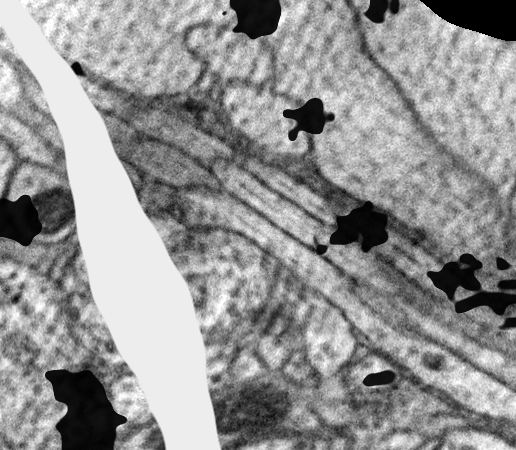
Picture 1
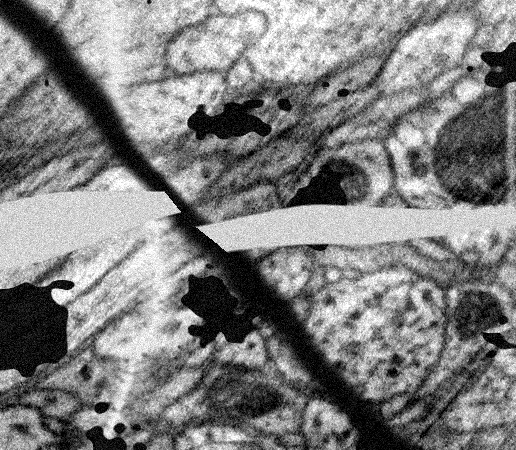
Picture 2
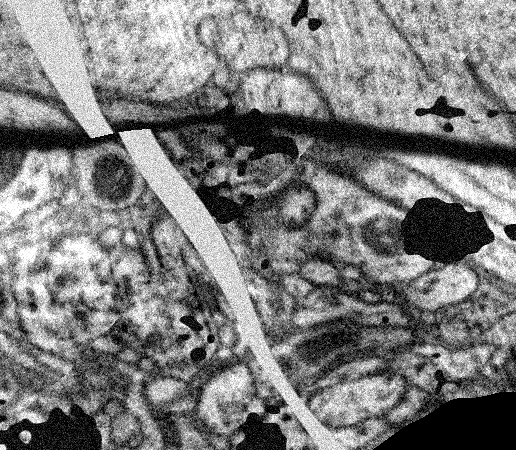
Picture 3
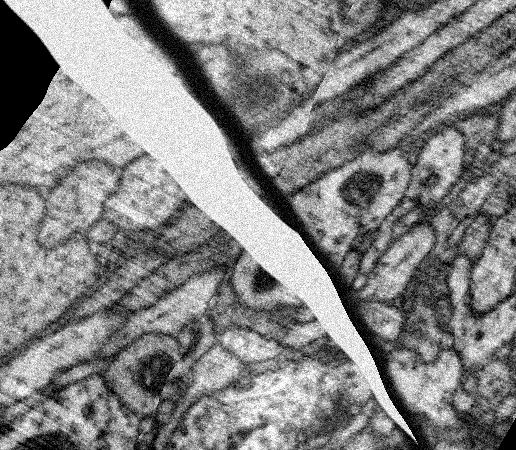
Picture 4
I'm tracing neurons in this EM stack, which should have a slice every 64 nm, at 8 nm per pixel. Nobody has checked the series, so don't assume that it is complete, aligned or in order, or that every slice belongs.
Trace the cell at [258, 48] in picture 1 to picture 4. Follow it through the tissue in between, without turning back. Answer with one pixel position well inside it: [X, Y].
[77, 202]

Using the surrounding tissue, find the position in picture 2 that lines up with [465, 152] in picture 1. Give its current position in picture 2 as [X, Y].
[32, 62]

